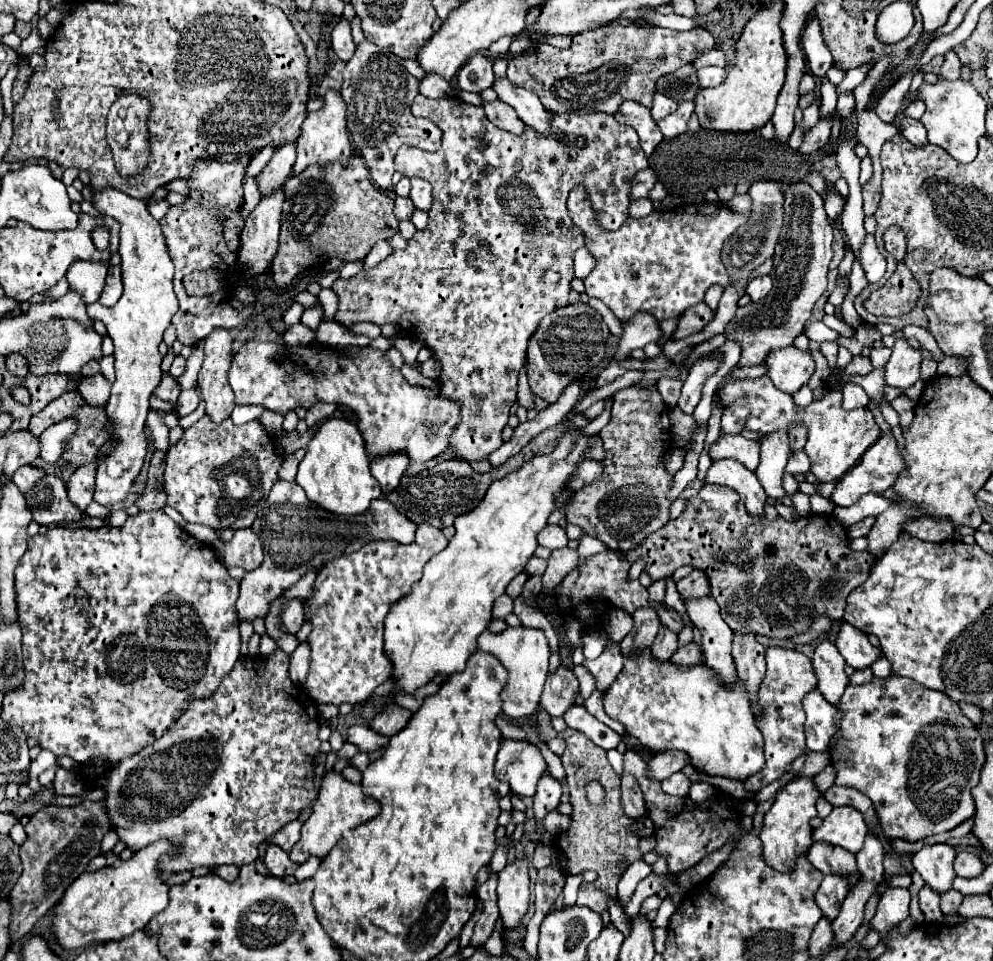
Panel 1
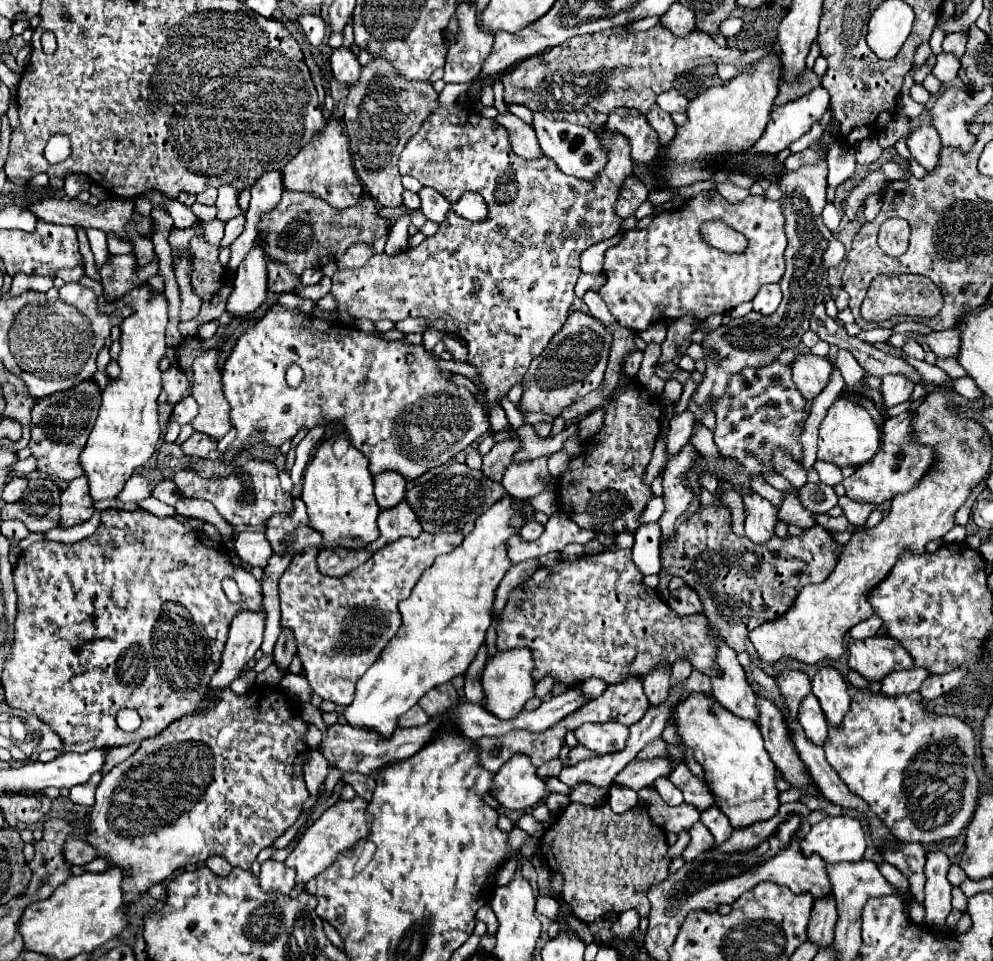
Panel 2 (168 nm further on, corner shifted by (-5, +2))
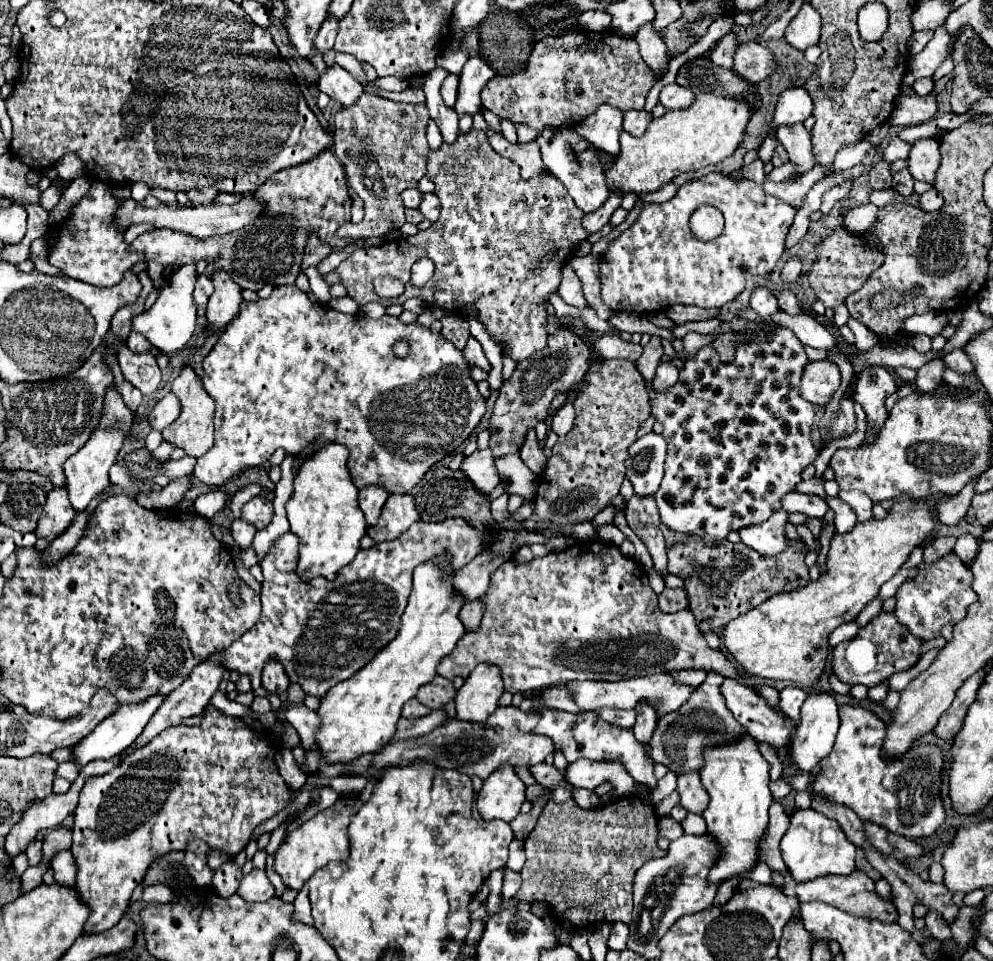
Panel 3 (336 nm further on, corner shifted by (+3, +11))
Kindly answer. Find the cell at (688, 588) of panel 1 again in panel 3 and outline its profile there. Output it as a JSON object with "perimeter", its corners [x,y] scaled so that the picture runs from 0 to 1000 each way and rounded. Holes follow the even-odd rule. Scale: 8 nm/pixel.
{"perimeter":[[[669,612],[669,616],[663,620],[663,631],[667,637],[685,637],[693,633],[693,624],[689,614],[679,614],[679,612]]]}

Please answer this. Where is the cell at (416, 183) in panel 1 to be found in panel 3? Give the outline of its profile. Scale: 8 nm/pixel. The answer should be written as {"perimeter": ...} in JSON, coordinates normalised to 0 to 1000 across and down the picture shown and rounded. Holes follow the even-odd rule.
{"perimeter":[[[427,202],[427,208],[425,208],[421,219],[427,223],[429,229],[439,231],[441,225],[443,225],[443,208],[437,202]]]}

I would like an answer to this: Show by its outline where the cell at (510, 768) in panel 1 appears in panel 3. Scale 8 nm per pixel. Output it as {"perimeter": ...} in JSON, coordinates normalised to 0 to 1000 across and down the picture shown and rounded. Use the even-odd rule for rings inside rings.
{"perimeter":[[[504,799],[491,807],[479,828],[479,841],[485,853],[516,855],[526,835],[530,832],[530,818],[518,805],[518,799]]]}

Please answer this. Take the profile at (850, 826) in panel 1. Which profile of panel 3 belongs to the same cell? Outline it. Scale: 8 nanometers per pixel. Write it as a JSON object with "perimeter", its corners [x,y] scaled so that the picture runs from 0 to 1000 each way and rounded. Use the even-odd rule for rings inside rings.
{"perimeter":[[[818,841],[804,843],[798,847],[796,860],[785,874],[785,884],[788,884],[790,899],[802,918],[820,916],[820,914],[834,912],[834,909],[854,912],[862,905],[860,901],[862,880],[850,874],[850,866],[846,866],[846,860],[842,857],[842,853],[836,853]]]}

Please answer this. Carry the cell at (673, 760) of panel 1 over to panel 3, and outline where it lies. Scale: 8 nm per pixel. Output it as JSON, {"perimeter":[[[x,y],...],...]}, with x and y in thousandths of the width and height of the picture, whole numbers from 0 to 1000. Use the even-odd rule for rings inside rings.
{"perimeter":[[[580,791],[570,797],[568,810],[578,820],[594,820],[594,822],[604,818],[608,812],[614,812],[622,828],[636,826],[636,820],[638,820],[638,812],[620,793],[600,795],[594,791]]]}

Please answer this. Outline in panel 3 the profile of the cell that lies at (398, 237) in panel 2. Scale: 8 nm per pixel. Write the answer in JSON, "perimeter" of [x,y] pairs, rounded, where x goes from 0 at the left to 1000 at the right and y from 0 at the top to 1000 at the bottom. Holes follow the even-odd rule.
{"perimeter":[[[409,198],[405,202],[406,213],[408,216],[421,216],[425,210],[425,200],[423,198]]]}

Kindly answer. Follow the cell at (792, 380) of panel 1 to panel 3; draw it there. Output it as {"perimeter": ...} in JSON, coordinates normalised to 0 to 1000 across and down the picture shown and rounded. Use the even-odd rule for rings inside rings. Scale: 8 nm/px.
{"perimeter":[[[834,375],[816,377],[814,383],[810,383],[806,410],[816,420],[832,422],[838,416],[844,402],[846,402],[846,387],[844,387],[842,379],[838,379]]]}

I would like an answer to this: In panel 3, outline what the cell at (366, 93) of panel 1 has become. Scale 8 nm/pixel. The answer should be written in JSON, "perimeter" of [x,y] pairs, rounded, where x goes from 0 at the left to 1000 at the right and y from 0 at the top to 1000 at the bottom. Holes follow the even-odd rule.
{"perimeter":[[[367,96],[354,112],[340,114],[336,123],[336,160],[346,171],[352,196],[367,210],[367,227],[356,233],[342,235],[342,246],[375,248],[389,246],[397,237],[407,235],[405,200],[419,196],[421,187],[429,181],[431,166],[431,112],[429,108],[395,106]]]}

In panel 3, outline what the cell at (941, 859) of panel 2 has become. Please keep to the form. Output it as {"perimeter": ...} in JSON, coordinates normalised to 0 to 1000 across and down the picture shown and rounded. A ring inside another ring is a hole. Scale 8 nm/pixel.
{"perimeter":[[[937,947],[937,951],[933,953],[933,968],[947,982],[953,982],[953,980],[959,978],[959,970],[957,970],[955,959],[945,949],[941,949],[941,947]]]}

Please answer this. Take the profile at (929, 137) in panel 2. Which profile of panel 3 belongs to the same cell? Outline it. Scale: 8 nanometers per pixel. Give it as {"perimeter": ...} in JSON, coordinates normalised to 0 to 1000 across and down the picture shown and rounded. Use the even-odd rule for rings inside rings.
{"perimeter":[[[928,144],[920,148],[914,164],[914,177],[920,187],[939,191],[943,187],[943,177],[947,171],[945,148],[939,144]]]}

